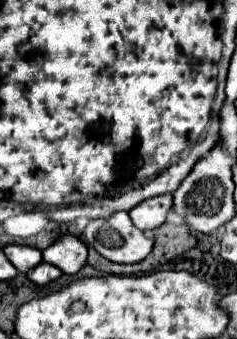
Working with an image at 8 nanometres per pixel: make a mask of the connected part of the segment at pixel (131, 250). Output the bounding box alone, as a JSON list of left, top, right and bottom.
[81,212,153,264]

